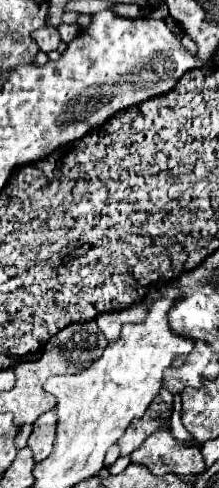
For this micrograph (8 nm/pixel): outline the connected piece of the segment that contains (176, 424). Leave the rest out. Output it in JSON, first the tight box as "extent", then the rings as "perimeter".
{"extent":[171,394,193,441],"perimeter":[[[181,394],[174,395],[173,414],[171,416],[171,433],[180,441],[193,441],[193,436],[184,428],[181,420]]]}

